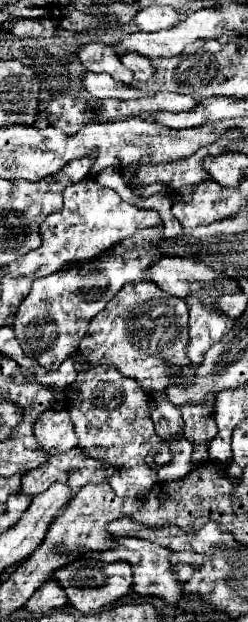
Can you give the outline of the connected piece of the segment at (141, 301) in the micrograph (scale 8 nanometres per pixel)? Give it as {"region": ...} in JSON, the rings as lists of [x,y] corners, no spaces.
{"region":[[[136,282],[136,284],[126,284],[108,304],[106,308],[96,314],[96,318],[90,322],[86,336],[80,342],[78,352],[88,358],[88,364],[84,364],[80,370],[88,370],[90,366],[114,366],[122,376],[134,378],[140,382],[140,386],[146,390],[146,394],[162,392],[166,386],[174,384],[170,382],[170,366],[182,366],[186,362],[186,342],[188,342],[188,306],[184,300],[172,296],[172,340],[132,340],[132,336],[144,338],[144,334],[154,332],[156,326],[154,322],[162,320],[162,326],[166,324],[168,328],[168,318],[166,318],[166,294],[154,284],[154,282]]]}

